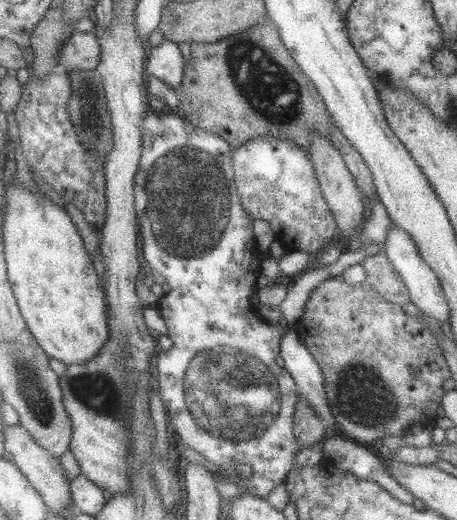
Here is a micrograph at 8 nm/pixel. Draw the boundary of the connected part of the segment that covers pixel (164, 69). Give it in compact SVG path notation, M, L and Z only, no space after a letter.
M166 39L151 49L148 59L148 76L155 75L167 84L181 88L187 70L187 58L177 42Z

